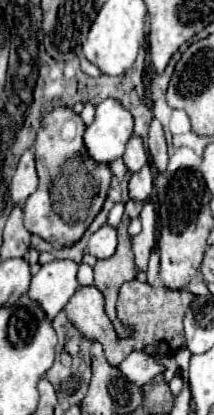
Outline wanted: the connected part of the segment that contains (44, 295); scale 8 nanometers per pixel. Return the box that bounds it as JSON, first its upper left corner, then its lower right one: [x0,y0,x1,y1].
[29,260,79,320]

